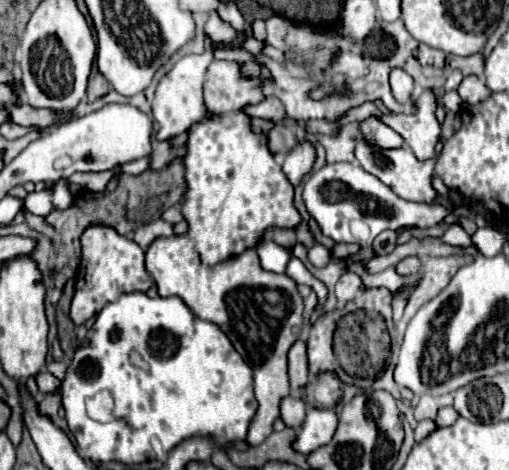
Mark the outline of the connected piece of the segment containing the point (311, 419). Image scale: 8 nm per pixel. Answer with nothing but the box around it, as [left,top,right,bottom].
[293,408,337,454]

